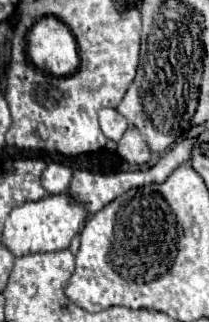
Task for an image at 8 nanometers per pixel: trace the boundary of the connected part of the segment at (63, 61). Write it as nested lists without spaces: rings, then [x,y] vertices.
[[[43,17],[33,25],[29,31],[27,53],[39,69],[57,77],[71,75],[79,67],[75,37],[55,17]]]

